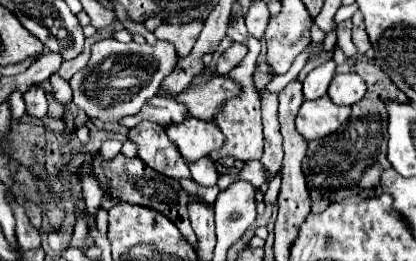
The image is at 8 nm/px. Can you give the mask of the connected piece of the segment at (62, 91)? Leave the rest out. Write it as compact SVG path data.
M58 71L50 75L50 83L52 83L54 99L60 101L62 105L68 105L68 103L72 101L72 89L70 89L70 83L68 83L66 79L62 79Z

